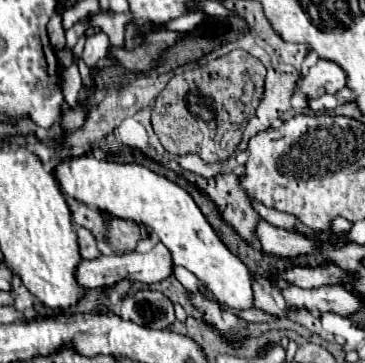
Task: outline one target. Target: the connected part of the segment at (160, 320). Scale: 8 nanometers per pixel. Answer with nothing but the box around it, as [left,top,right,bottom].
[121,290,175,328]

